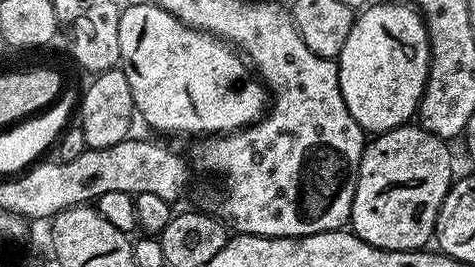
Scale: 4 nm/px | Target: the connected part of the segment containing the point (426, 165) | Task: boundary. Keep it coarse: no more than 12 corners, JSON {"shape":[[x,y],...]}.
{"shape":[[417,123],[365,142],[348,222],[372,247],[431,244],[456,177]]}

